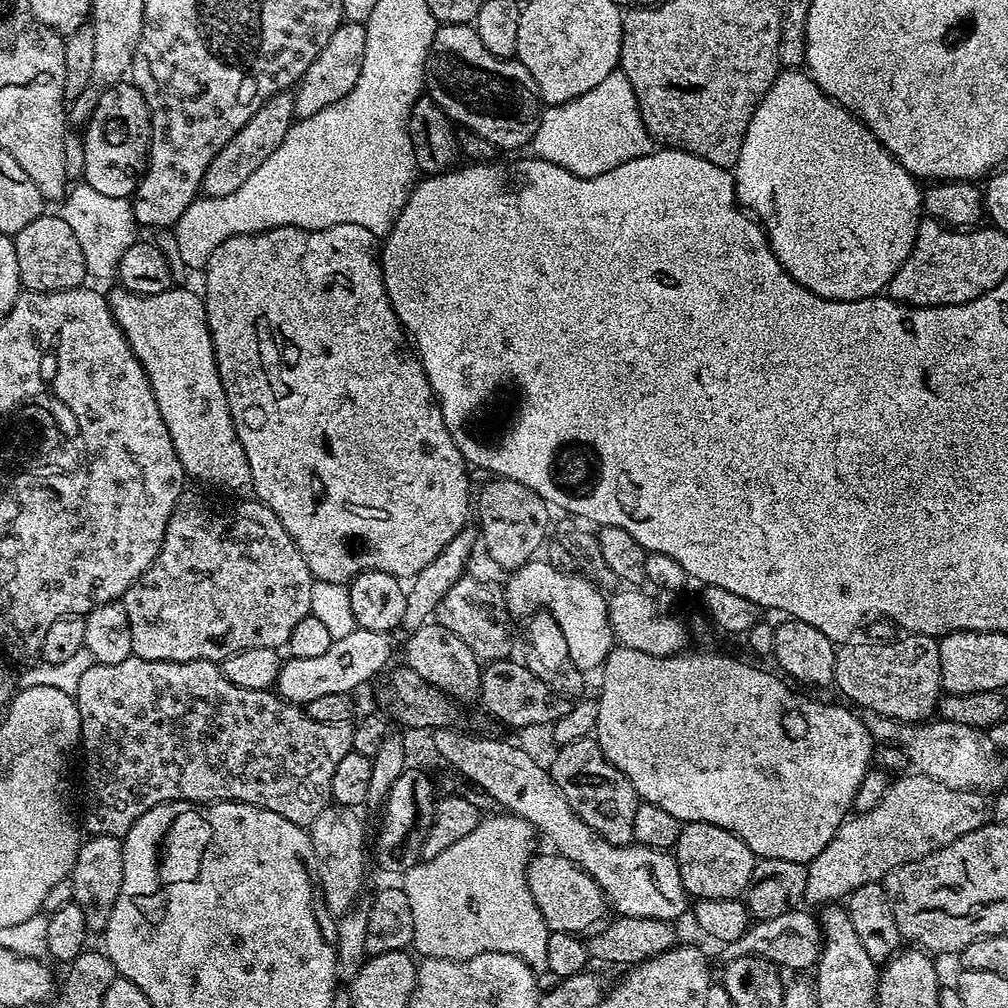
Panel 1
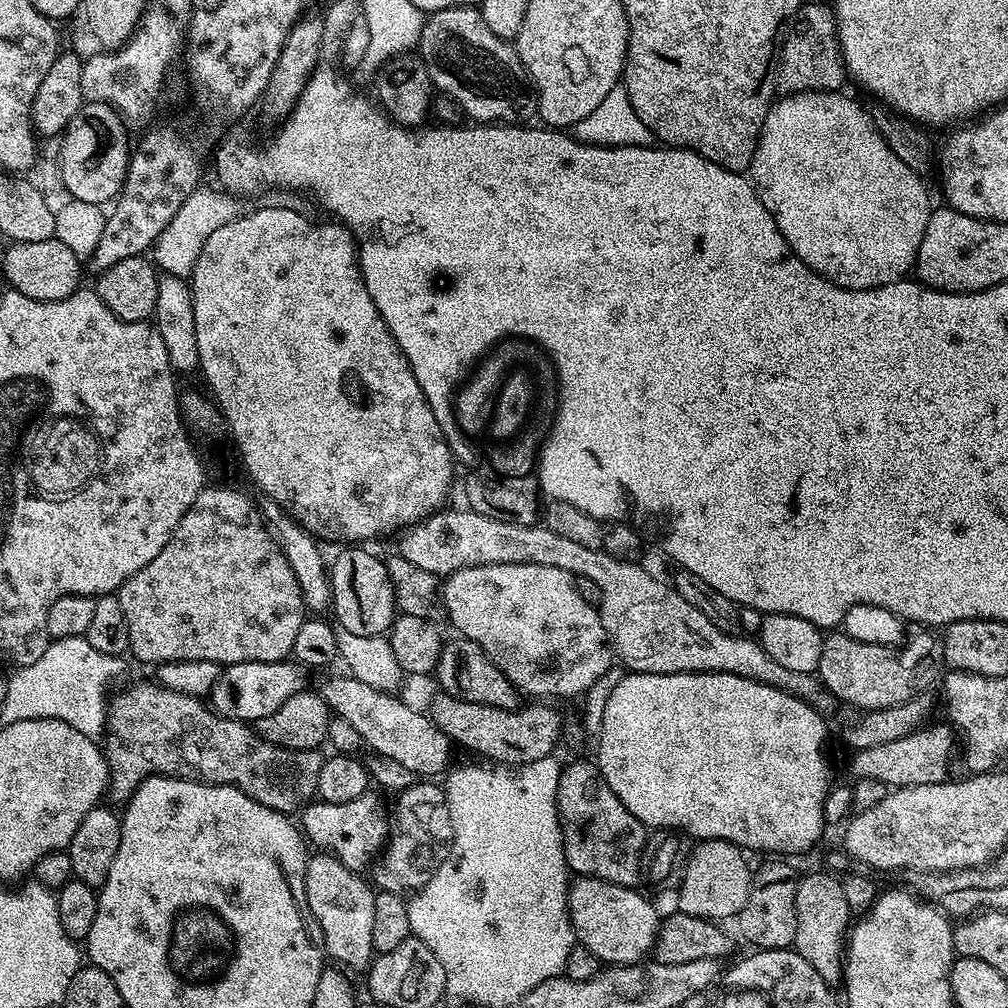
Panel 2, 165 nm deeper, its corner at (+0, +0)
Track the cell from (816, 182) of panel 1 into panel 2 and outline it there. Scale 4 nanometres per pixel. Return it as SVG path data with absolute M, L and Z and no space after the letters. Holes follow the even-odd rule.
M837 90L781 95L769 107L767 114L764 115L764 121L760 123L760 134L756 137L756 149L752 155L750 179L762 193L762 199L768 205L768 211L771 212L782 238L806 267L815 270L819 276L833 280L840 288L866 290L886 286L895 280L903 280L915 269L918 246L922 246L922 234L926 234L928 218L932 215L934 208L933 205L928 205L928 192L920 181L923 180L921 173L910 170L910 166L906 166L906 162L902 162L902 158L894 154L888 141L882 138L882 134L876 128L873 117L867 116L862 105L843 94L843 91Z

